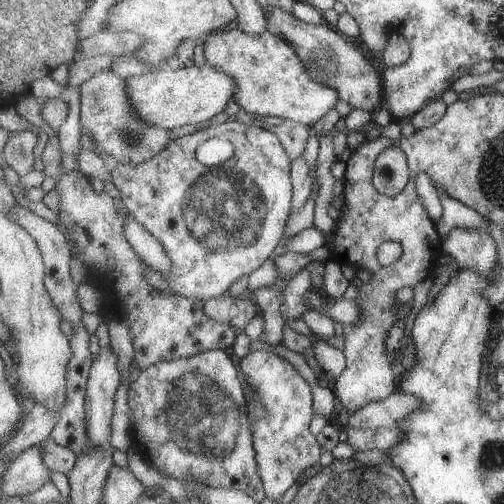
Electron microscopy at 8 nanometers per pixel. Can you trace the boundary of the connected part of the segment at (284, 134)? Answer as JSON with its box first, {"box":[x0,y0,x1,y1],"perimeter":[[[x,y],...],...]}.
{"box":[269,119,315,162],"perimeter":[[[286,119],[279,125],[270,125],[269,129],[279,136],[291,162],[295,162],[299,156],[302,156],[307,148],[307,141],[315,134],[311,125],[291,119]]]}

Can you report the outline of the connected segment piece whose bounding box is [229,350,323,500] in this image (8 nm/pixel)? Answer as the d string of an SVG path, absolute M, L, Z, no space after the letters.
M229 350L229 356L233 358L237 372L239 368L242 370L239 376L245 396L248 384L251 384L267 406L267 416L254 425L254 445L266 496L271 500L279 500L299 480L299 476L317 463L323 462L321 446L311 430L315 412L309 377L297 372L297 368L289 360L266 350L249 353L241 360Z

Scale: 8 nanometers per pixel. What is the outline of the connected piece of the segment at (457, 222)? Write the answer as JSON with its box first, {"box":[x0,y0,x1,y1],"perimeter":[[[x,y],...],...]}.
{"box":[434,186,491,233],"perimeter":[[[434,186],[442,204],[443,213],[438,222],[436,222],[437,232],[449,233],[453,228],[467,228],[467,230],[477,230],[483,228],[491,232],[491,224],[481,216],[471,206],[463,204],[461,200],[451,198],[449,194],[443,192],[443,188]]]}

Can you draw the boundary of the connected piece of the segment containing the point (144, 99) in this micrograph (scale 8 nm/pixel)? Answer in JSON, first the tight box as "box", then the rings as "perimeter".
{"box":[127,62,237,130],"perimeter":[[[205,62],[203,66],[195,64],[191,68],[171,70],[163,68],[153,74],[145,73],[127,79],[131,104],[143,122],[159,126],[163,130],[175,130],[187,124],[209,122],[213,116],[221,114],[233,100],[237,82],[231,74],[219,72],[215,66]]]}

